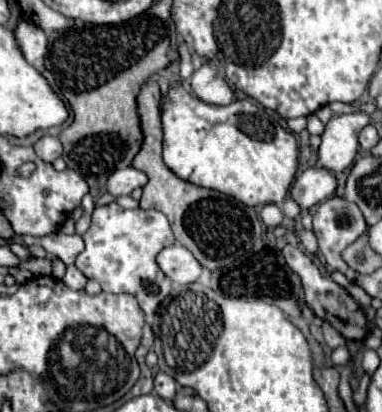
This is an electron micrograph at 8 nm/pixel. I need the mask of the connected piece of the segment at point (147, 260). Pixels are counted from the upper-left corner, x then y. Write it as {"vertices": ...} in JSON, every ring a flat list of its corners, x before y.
{"vertices":[[112,202,94,208,90,228,82,238,86,248,76,258,76,268,86,278,100,282,104,292,132,294,146,316,154,314,158,302,162,302,162,298,166,298,170,292,170,280,162,274,162,270,158,270,158,264,154,262,162,248,176,242,168,218,158,210,126,210]]}

